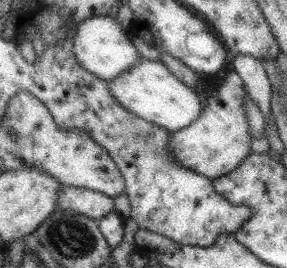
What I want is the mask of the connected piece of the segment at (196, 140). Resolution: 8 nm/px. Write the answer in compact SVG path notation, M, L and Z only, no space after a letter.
M228 71L214 96L207 98L200 114L187 127L169 134L167 148L174 161L188 169L210 179L232 172L251 152L251 136L247 133L247 122L244 116L244 96L246 90L238 73Z

